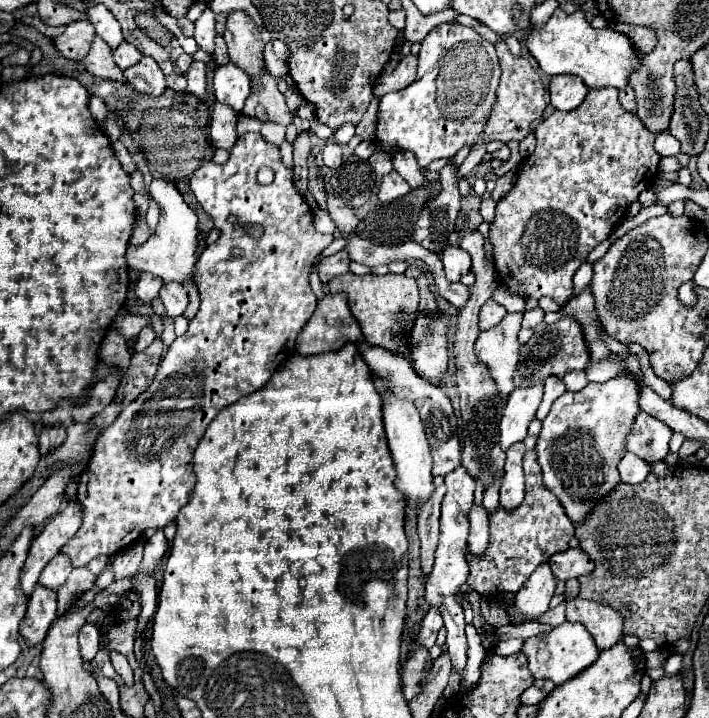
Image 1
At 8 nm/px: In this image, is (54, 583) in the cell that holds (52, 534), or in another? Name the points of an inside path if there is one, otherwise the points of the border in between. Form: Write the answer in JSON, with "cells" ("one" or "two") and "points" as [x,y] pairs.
{"cells":"two","points":[[38,584],[39,577],[41,576],[43,569],[47,566],[47,563],[49,563],[49,561],[51,561],[53,557],[56,557],[61,552]]}

